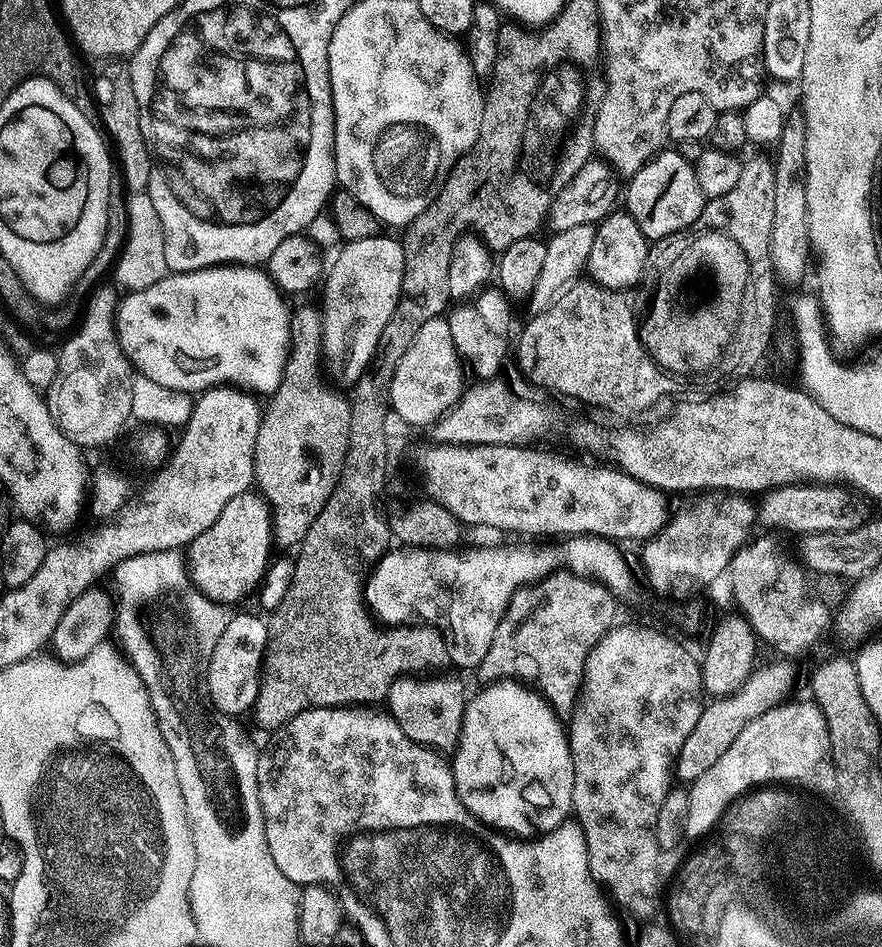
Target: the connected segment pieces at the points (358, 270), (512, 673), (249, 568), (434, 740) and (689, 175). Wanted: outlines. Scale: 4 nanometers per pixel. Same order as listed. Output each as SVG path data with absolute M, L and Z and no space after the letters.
M384 235L347 241L335 253L336 261L333 264L331 261L322 284L322 364L327 375L337 380L337 385L355 386L360 375L369 371L376 347L382 343L386 333L386 322L390 322L394 306L400 303L404 246L397 237L395 240L392 236Z
M557 570L531 586L517 588L504 616L498 622L498 630L494 630L494 642L490 642L490 650L486 650L486 658L482 658L480 663L478 675L481 676L481 681L495 682L515 678L529 686L535 686L557 716L571 717L572 710L578 703L580 684L584 680L586 658L590 650L594 650L596 643L617 623L616 604L617 597L612 595L609 588L567 570Z
M252 490L238 494L238 498L230 498L230 502L226 502L214 526L202 530L202 534L188 545L186 565L192 585L217 604L233 606L243 596L257 591L268 571L272 548L272 517L267 501Z
M409 674L394 681L386 697L386 708L398 722L402 734L427 748L455 749L460 741L460 727L464 717L466 695L456 680L420 680L419 675Z
M668 151L657 152L646 166L639 168L627 181L628 205L626 205L626 211L628 215L634 218L634 222L638 222L638 230L642 230L642 234L650 242L664 240L667 236L672 236L675 232L690 227L691 224L695 225L699 221L706 203L702 190L698 190L698 178L693 161L687 160L680 152Z

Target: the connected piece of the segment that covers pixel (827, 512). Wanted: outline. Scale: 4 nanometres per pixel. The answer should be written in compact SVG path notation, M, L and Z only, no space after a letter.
M783 484L781 488L767 489L759 497L760 524L764 528L777 528L780 532L796 532L795 534L800 536L854 530L866 520L866 514L856 505L855 499L857 500L857 497L844 486Z

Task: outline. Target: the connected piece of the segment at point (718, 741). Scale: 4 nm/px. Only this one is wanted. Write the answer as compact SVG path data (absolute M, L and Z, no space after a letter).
M768 664L765 668L757 667L749 676L748 681L737 692L732 692L729 696L721 696L705 703L704 709L700 711L698 727L690 730L686 742L682 742L682 750L674 758L675 779L680 782L691 782L702 778L702 774L706 774L706 770L710 770L710 766L714 766L714 762L718 762L718 758L722 758L722 754L726 754L726 750L730 750L730 742L734 742L734 738L738 738L738 734L742 734L745 726L750 722L754 722L754 718L766 714L766 710L775 708L777 704L783 704L789 699L788 691L791 690L792 683L795 680L796 672L790 665Z

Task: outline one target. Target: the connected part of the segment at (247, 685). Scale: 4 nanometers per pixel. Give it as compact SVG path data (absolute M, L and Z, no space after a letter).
M252 612L229 615L226 630L210 654L208 667L208 698L213 708L230 717L243 717L243 712L255 705L260 689L260 674L264 666L264 651L268 645L268 620Z

